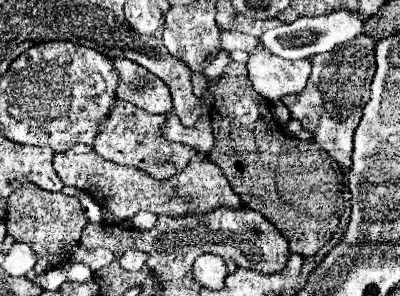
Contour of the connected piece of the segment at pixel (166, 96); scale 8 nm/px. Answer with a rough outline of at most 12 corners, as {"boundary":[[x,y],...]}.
{"boundary":[[131,60],[121,72],[117,98],[149,114],[173,106],[167,84]]}

